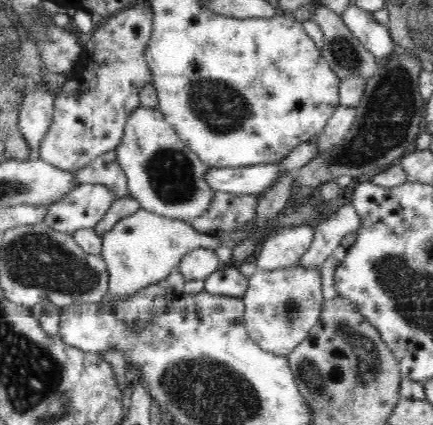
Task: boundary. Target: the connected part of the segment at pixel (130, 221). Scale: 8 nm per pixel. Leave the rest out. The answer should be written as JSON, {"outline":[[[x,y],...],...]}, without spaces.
{"outline":[[[142,208],[120,219],[110,231],[104,233],[101,239],[102,257],[109,271],[107,294],[114,300],[135,294],[148,285],[166,279],[170,271],[177,267],[180,260],[188,253],[195,252],[199,248],[215,251],[223,245],[218,237],[197,232],[189,223],[156,215]]]}

